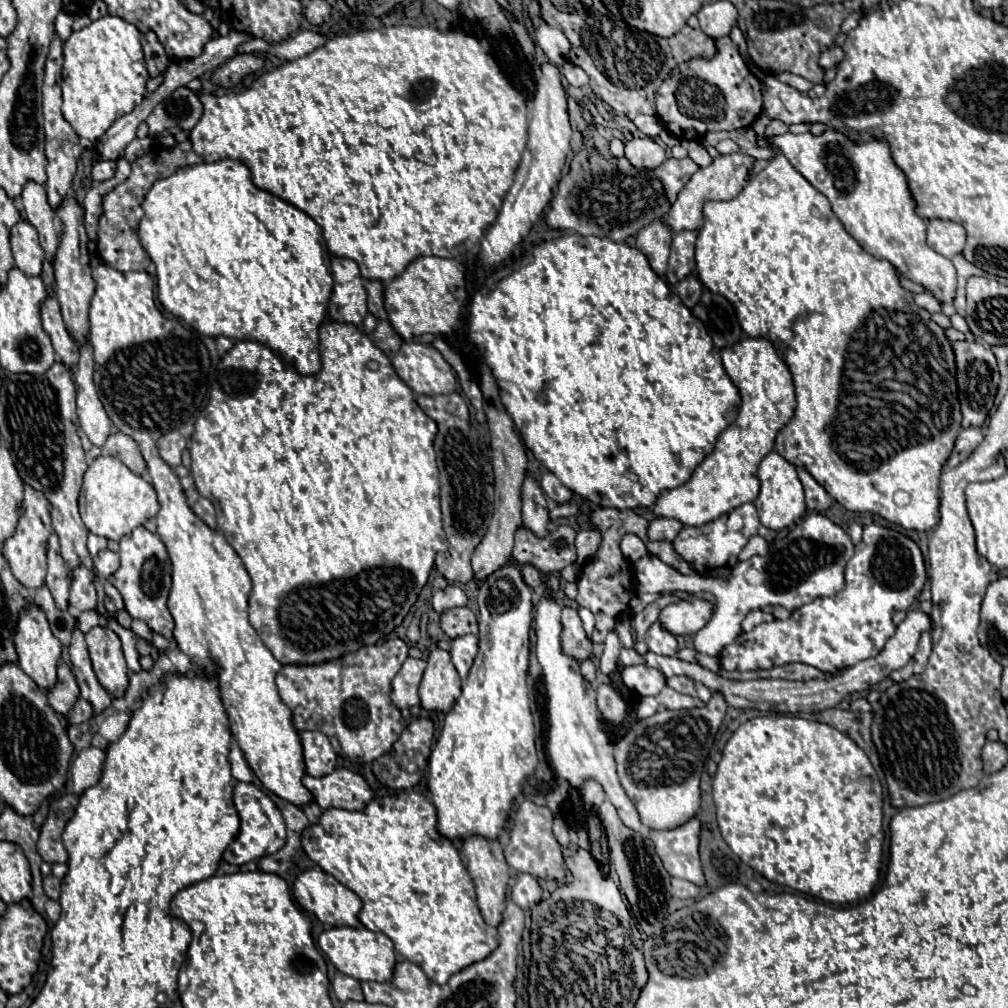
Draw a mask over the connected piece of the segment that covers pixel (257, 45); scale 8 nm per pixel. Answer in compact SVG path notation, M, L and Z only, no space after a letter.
M253 38L237 48L237 52L271 52L271 44L263 38Z

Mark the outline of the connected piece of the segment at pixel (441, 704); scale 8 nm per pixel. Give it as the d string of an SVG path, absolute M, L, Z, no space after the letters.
M435 648L427 658L427 668L419 686L421 706L425 710L449 712L459 694L461 694L461 678L457 676L449 652Z

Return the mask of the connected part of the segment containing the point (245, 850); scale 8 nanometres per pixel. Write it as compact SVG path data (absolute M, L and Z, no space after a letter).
M237 782L233 802L235 802L235 808L237 808L239 818L241 818L241 830L239 830L239 836L233 840L233 844L227 846L223 860L227 860L229 864L241 866L241 864L247 864L251 860L259 860L263 856L275 854L279 848L283 848L283 844L287 840L285 822L283 822L279 808L271 802L271 798L265 792L261 792L253 784Z

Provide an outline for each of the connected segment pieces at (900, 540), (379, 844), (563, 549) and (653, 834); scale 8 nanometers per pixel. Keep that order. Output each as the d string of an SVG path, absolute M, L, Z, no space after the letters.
M869 524L863 528L863 538L847 562L845 580L847 586L843 592L831 598L817 598L793 610L787 620L763 622L751 632L737 636L733 644L721 650L719 664L733 672L803 662L829 676L847 666L855 666L883 650L895 632L893 614L913 604L925 586L927 574L921 550L911 538L893 528Z
M405 790L387 798L375 798L361 812L329 808L317 826L309 826L303 832L301 844L315 864L361 898L361 924L371 932L389 936L397 954L421 966L433 982L445 984L453 974L485 960L499 946L497 928L491 928L479 912L475 884L463 866L459 848L437 832L437 810L423 794Z
M567 524L559 526L547 538L537 538L527 528L519 528L513 558L533 564L541 572L561 572L577 560L575 534L577 532Z
M691 818L671 830L649 830L649 840L671 876L703 886L705 878L699 862L699 834L701 822Z

